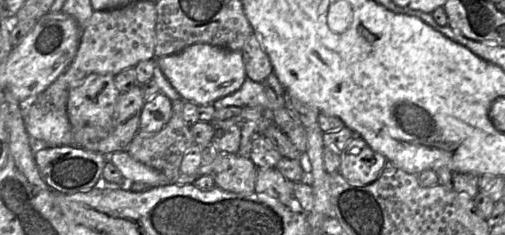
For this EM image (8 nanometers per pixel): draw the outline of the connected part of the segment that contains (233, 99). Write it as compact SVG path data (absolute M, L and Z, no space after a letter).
M274 72L262 82L246 77L238 90L215 100L212 105L215 109L226 106L262 106L272 111L285 107L284 91Z

